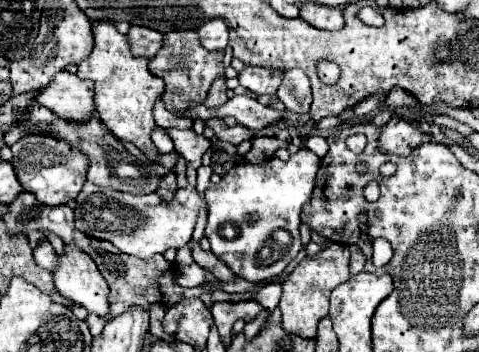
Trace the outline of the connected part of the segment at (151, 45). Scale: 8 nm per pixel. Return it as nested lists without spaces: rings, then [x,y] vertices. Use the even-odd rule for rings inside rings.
[[[130,27],[126,37],[128,37],[134,57],[152,59],[158,53],[158,49],[162,47],[162,35],[148,27]]]

